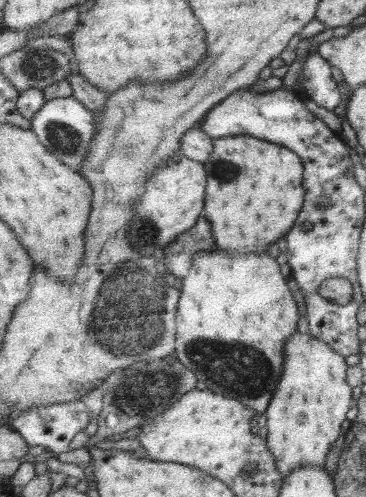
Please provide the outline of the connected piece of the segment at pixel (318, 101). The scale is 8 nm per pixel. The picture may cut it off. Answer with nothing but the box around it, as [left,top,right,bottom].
[297,50,340,111]

